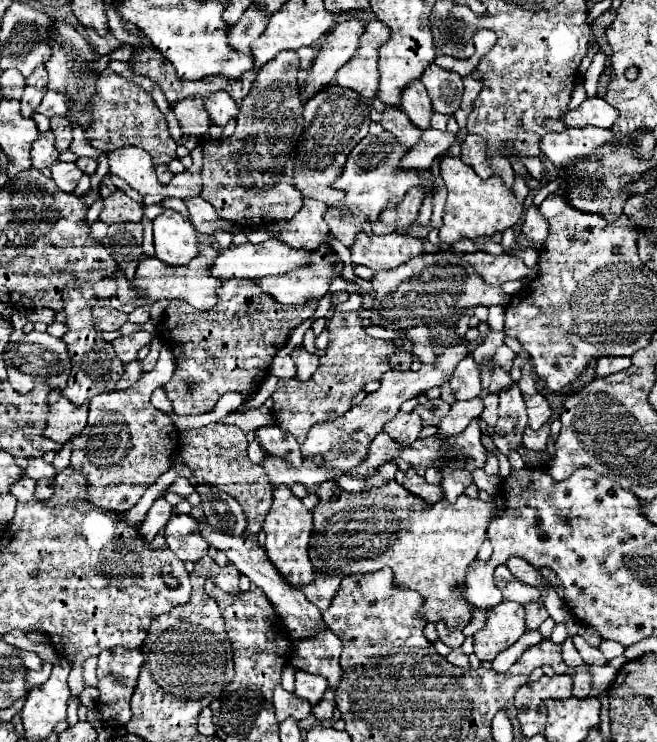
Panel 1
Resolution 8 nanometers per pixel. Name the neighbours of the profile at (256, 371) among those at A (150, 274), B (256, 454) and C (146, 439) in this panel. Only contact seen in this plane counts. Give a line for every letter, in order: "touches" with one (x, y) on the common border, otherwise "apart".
A: touches (197, 308)
B: apart
C: touches (174, 362)

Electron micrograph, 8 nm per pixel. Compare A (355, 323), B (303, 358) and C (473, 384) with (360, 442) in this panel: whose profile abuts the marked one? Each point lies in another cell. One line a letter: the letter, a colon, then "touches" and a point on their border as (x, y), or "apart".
A: touches (325, 422)
B: apart
C: touches (457, 364)

